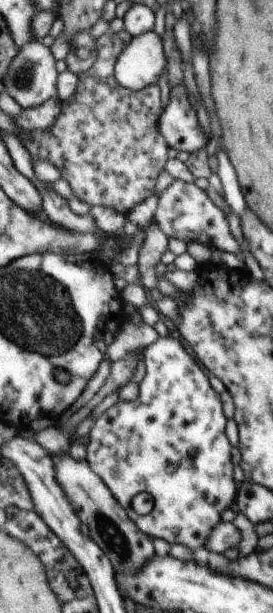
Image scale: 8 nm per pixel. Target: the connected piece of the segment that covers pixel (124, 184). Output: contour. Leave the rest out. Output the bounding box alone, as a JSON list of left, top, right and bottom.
[22,29,170,214]

